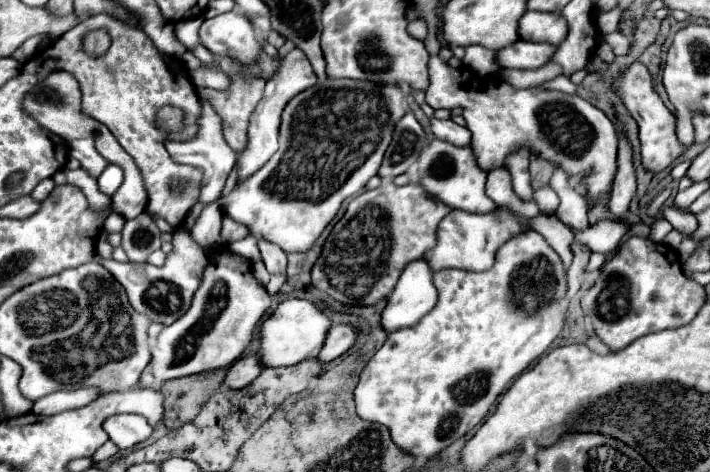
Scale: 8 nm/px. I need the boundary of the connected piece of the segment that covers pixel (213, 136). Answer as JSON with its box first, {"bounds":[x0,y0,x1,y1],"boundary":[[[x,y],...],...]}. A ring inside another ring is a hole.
{"bounds":[166,100,236,204],"boundary":[[[202,100],[202,116],[200,116],[198,124],[200,124],[200,130],[198,130],[198,136],[194,140],[190,140],[190,142],[166,142],[166,150],[174,162],[192,164],[194,168],[202,170],[202,186],[200,186],[198,204],[210,204],[210,202],[220,198],[220,194],[224,190],[224,182],[228,178],[228,172],[236,164],[236,154],[232,154],[232,150],[228,150],[226,142],[222,138],[220,116],[204,100]]]}

